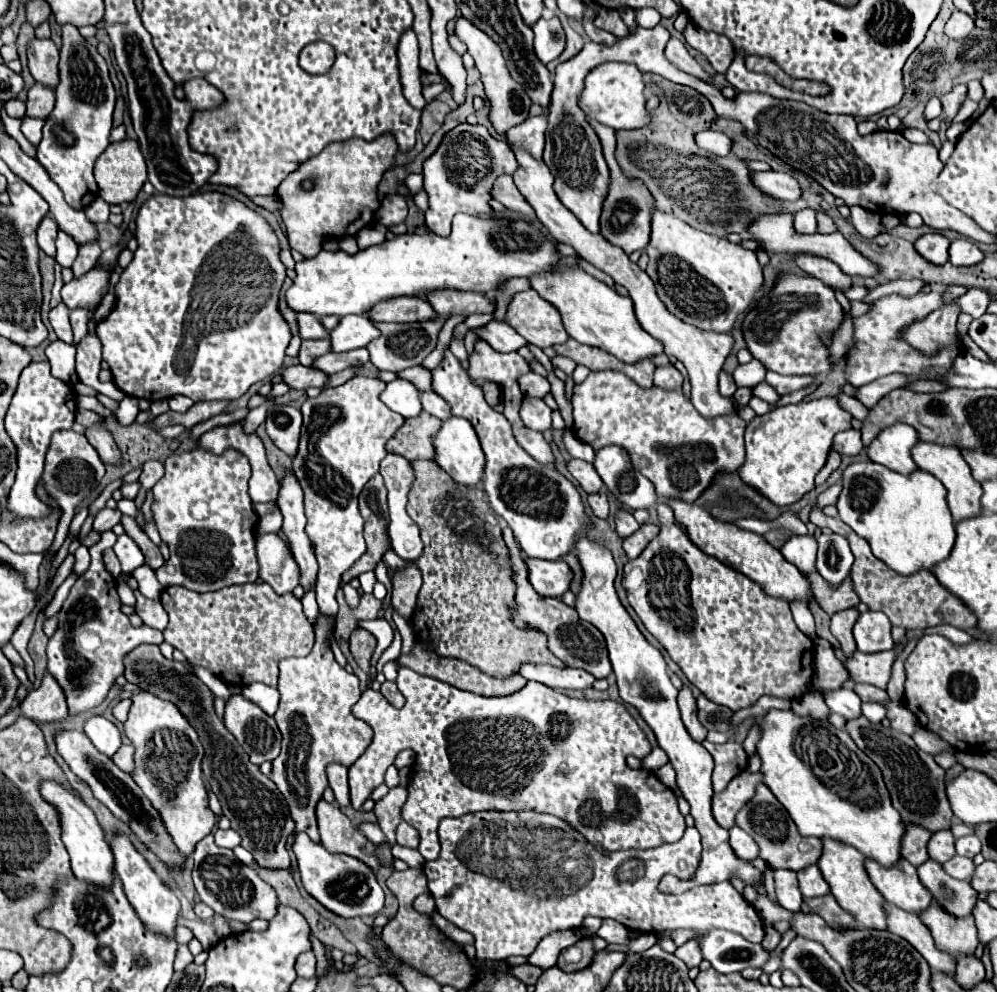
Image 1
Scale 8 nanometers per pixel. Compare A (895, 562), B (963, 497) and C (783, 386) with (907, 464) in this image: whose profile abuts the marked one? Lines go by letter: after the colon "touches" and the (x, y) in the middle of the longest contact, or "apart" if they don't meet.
A: touches (891, 468)
B: touches (913, 455)
C: apart

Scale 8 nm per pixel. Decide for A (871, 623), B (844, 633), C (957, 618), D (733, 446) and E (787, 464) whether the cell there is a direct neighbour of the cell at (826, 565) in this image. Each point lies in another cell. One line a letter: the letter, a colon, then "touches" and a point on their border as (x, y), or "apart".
A: apart
B: apart
C: touches (849, 547)
D: apart
E: apart

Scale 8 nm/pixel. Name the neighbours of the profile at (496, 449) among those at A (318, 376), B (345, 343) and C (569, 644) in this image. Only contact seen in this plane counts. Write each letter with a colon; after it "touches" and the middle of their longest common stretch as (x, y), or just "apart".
A: apart
B: apart
C: touches (513, 534)

